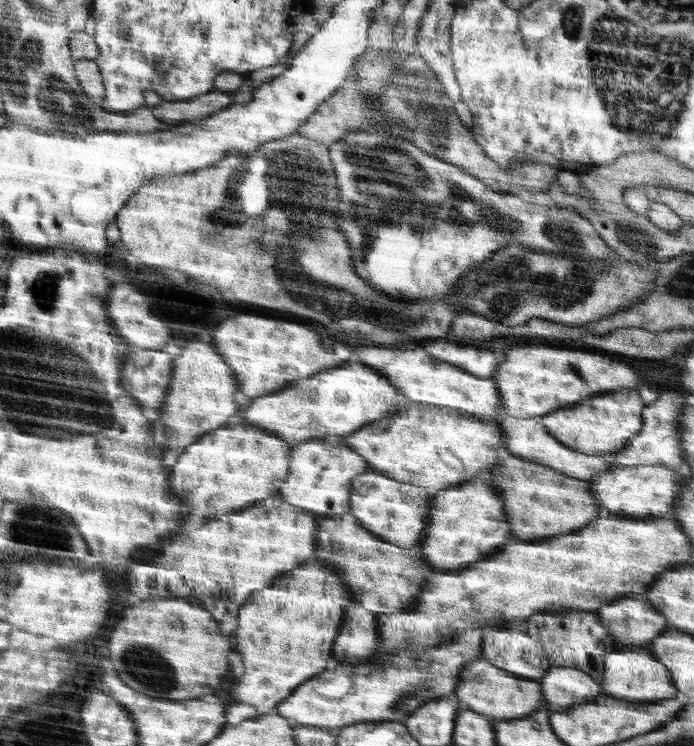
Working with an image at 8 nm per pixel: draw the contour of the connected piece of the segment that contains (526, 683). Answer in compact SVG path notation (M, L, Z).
M486 658L467 662L460 672L461 679L454 692L462 710L471 710L491 720L511 721L531 716L544 708L547 699L538 680L524 679L493 666Z

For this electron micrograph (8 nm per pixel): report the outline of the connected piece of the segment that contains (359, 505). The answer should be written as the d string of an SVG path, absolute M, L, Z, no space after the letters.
M372 470L359 474L352 482L349 512L380 539L398 547L412 549L419 547L419 542L427 537L432 500L434 495L431 490L414 486L412 483L398 482L388 475Z

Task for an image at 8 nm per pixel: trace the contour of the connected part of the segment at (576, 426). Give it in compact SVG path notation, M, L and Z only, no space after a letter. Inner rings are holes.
M622 389L620 394L600 394L600 396L588 397L587 400L580 401L571 407L545 414L541 421L550 434L572 450L608 457L626 448L628 442L640 434L645 408L646 405L638 391Z

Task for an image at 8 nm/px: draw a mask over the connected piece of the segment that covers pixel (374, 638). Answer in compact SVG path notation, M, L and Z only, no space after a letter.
M357 604L346 610L346 621L333 646L333 656L340 664L360 664L366 660L366 656L375 654L381 641L377 616L378 613L370 612Z

